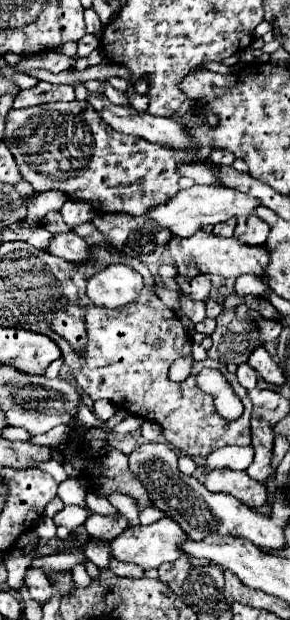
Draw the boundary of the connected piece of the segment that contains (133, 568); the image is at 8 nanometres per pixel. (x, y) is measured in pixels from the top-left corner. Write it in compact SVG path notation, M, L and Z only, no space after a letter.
M110 559L110 569L120 577L144 577L144 569L134 563L122 563L118 559Z

